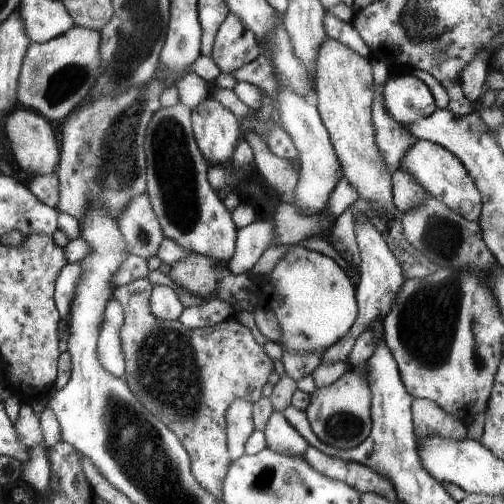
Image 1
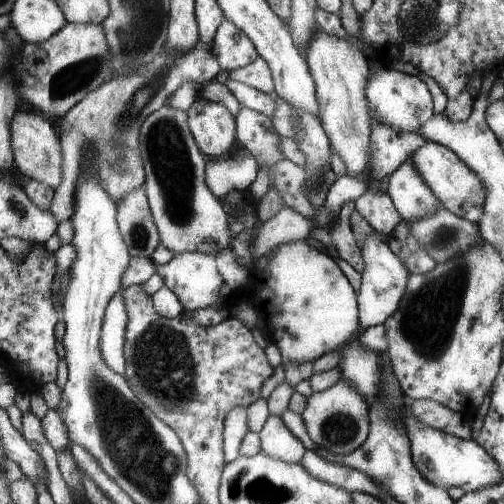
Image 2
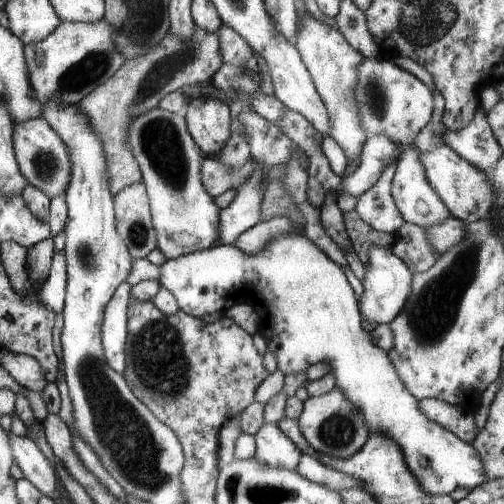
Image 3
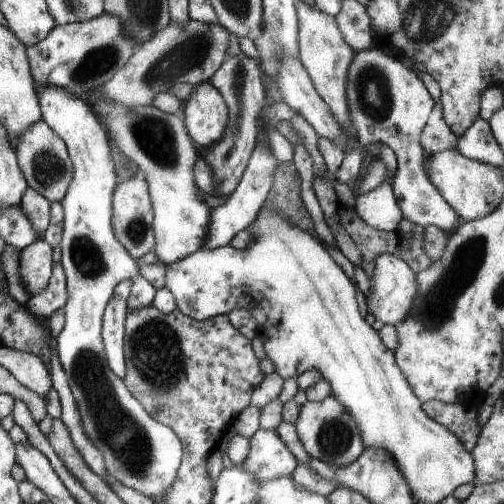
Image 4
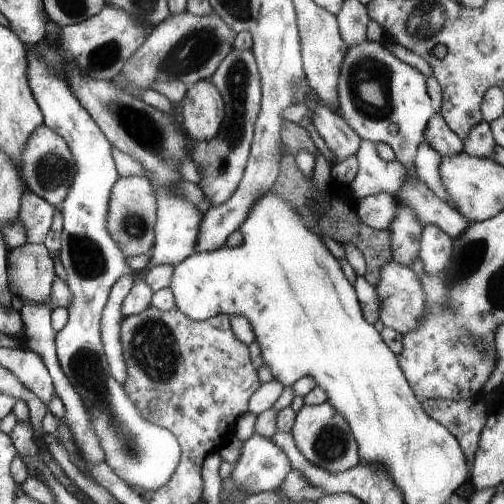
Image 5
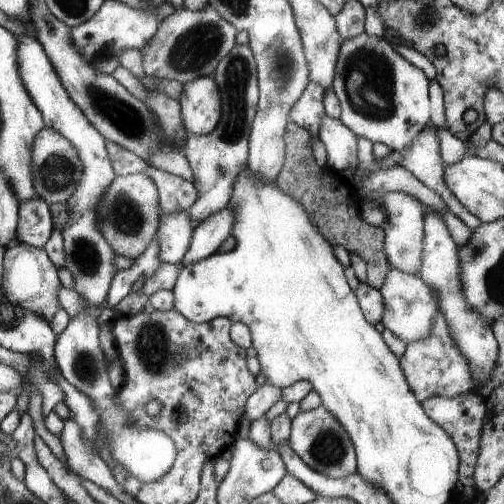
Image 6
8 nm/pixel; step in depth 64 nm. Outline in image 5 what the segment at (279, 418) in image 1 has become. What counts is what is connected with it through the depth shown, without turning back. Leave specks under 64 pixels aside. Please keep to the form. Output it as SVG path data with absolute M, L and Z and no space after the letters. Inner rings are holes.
M253 434L243 442L241 454L231 470L231 478L237 482L237 486L243 486L245 494L253 496L281 486L289 472L291 464L281 448L277 448L271 438Z

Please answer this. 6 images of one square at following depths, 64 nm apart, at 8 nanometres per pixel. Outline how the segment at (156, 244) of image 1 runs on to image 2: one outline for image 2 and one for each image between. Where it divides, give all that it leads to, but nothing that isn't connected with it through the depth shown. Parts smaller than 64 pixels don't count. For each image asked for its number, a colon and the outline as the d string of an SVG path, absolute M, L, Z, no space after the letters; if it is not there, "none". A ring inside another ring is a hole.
2: M143 186L127 194L123 202L117 202L117 228L129 246L131 258L151 258L157 246L161 246L161 232L157 230L157 220L153 220Z

